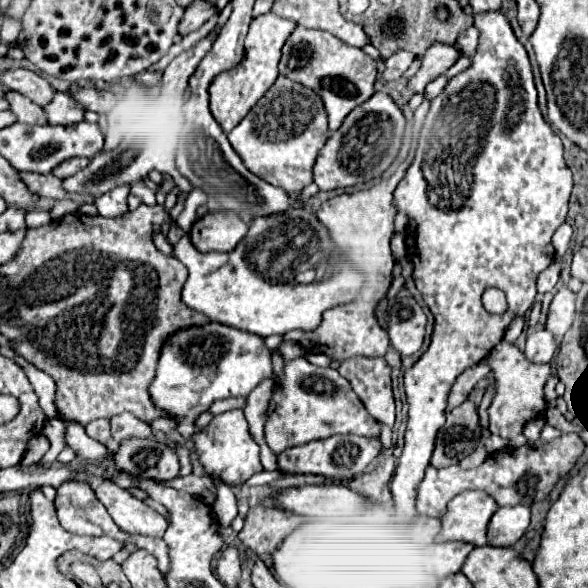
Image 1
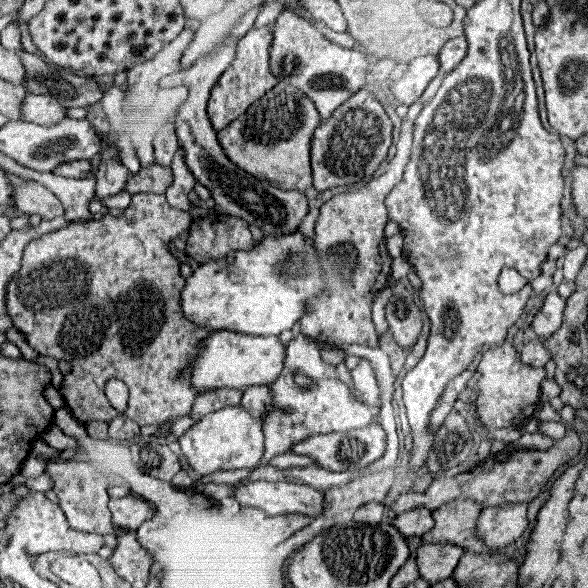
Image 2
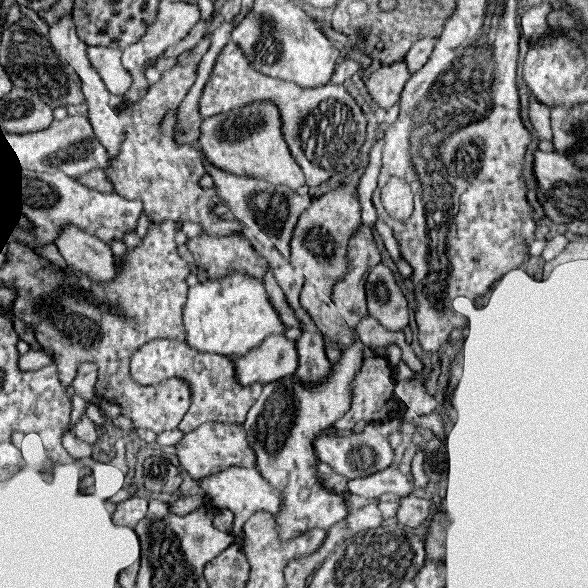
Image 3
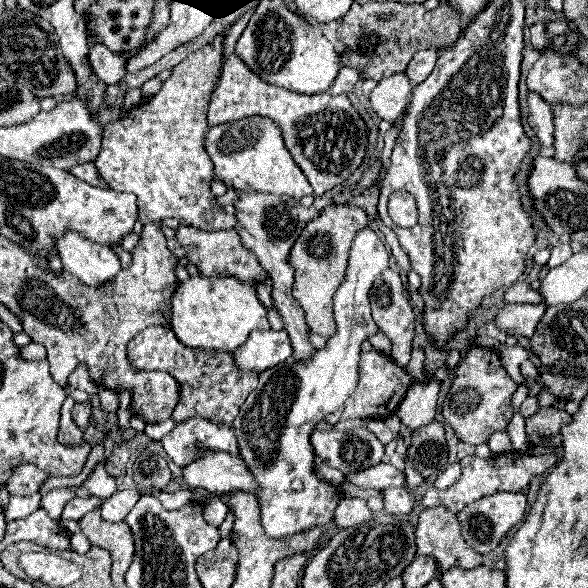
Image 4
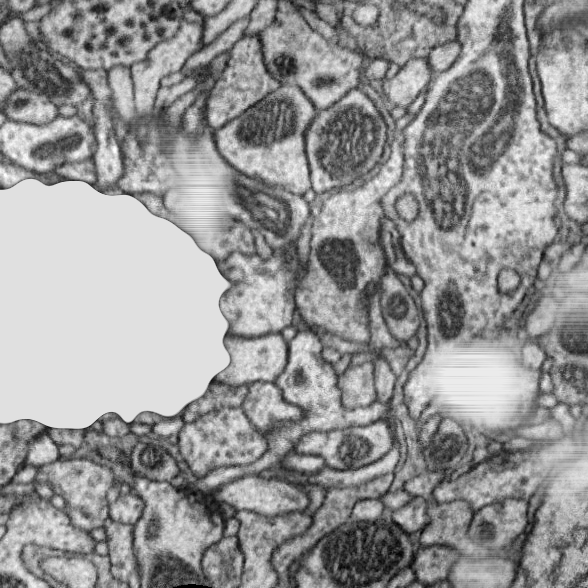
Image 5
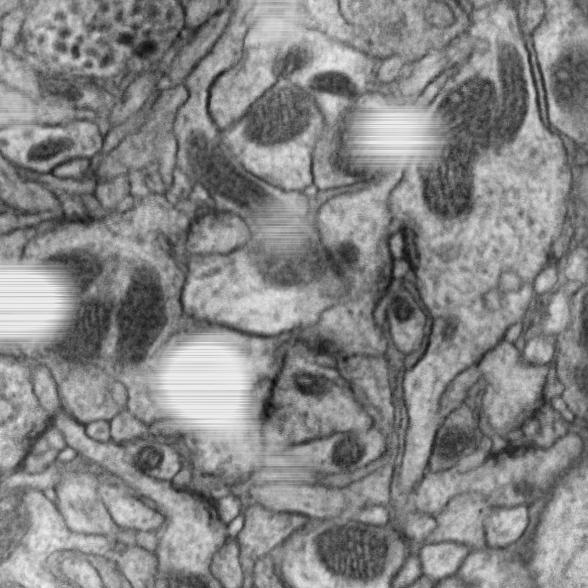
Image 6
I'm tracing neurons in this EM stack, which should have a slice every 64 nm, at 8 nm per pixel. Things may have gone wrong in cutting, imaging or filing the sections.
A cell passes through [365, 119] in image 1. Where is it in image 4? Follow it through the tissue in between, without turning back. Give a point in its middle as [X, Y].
[327, 138]

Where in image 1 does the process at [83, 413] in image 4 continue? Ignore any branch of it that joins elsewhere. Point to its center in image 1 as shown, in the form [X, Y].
[40, 447]

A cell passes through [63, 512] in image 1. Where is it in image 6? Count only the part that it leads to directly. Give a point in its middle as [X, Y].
[81, 504]

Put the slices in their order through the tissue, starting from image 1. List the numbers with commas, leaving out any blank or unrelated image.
1, 6, 2, 5, 3, 4

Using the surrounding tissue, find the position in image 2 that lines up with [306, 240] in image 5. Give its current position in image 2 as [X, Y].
[306, 240]

